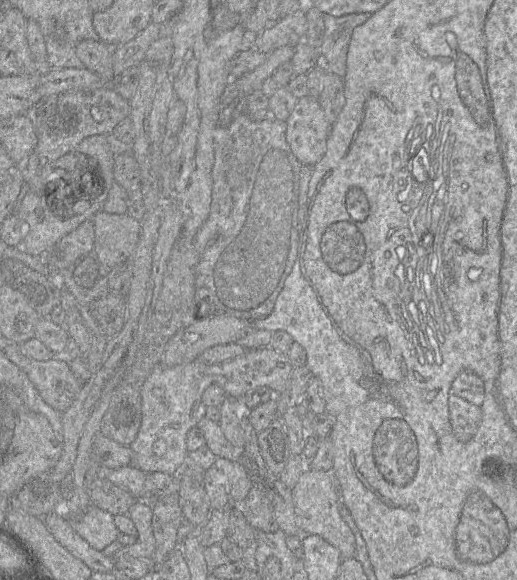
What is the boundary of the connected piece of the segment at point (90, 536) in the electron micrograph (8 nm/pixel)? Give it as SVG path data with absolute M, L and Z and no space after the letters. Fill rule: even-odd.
M92 504L82 515L69 516L69 521L78 535L100 552L120 534L114 523L114 516Z

